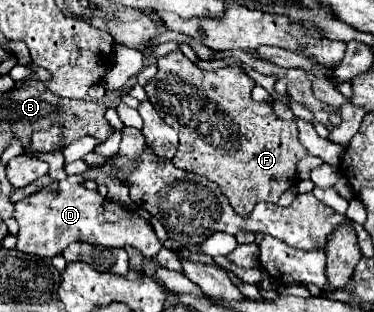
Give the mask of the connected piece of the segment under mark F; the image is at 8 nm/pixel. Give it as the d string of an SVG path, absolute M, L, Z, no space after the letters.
M173 50L157 60L157 74L145 84L147 100L159 116L179 134L179 148L171 160L177 168L201 174L219 184L229 198L233 210L241 216L253 212L257 202L277 202L285 190L297 184L297 162L307 156L297 140L297 126L293 120L279 118L271 104L261 104L251 98L255 82L239 68L225 66L221 70L201 70L187 60L179 50Z

